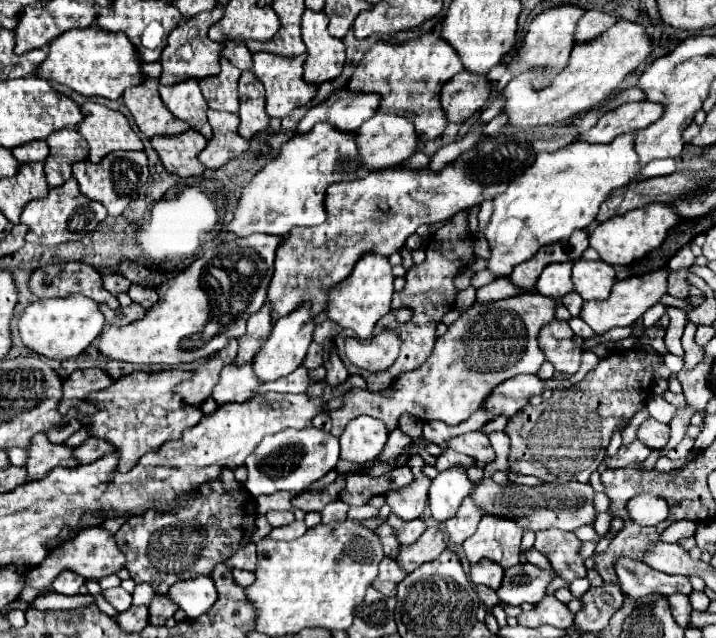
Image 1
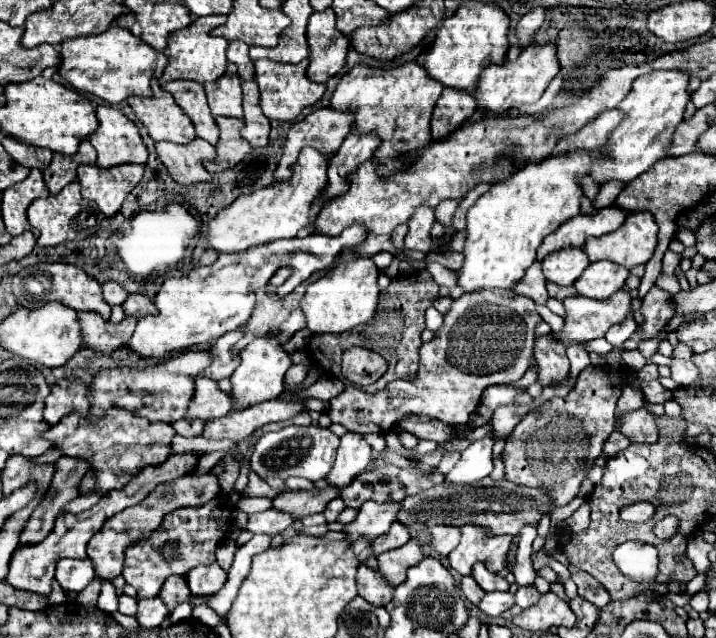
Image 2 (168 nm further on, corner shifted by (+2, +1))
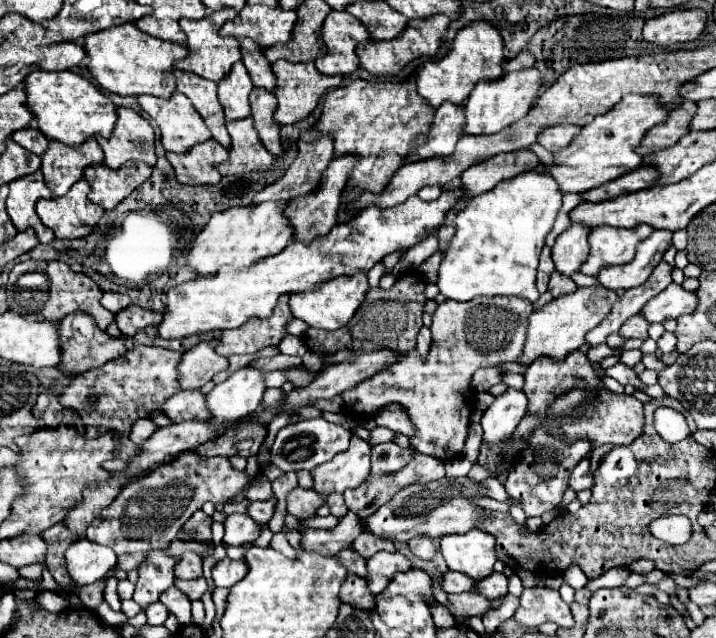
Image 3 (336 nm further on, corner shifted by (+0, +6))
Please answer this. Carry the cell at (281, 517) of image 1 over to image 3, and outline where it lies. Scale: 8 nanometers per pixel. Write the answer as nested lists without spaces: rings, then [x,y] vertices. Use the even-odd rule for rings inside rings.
[[[228,515],[224,521],[226,545],[250,545],[260,535],[260,525],[250,515]]]

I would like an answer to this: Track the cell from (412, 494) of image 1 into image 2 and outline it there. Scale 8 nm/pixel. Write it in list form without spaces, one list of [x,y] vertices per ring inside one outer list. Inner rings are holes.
[[[364,502],[358,518],[344,526],[348,540],[354,542],[358,536],[376,538],[380,534],[386,534],[390,530],[390,524],[396,520],[396,510],[400,510],[398,502]]]

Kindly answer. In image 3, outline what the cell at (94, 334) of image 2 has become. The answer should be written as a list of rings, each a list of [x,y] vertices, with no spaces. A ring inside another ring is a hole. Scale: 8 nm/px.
[[[72,313],[64,317],[58,325],[58,333],[60,333],[60,345],[62,345],[62,357],[60,357],[58,369],[62,371],[64,377],[76,377],[90,369],[102,367],[106,361],[114,361],[116,357],[126,353],[126,341],[112,339],[106,331],[98,329],[94,319],[86,313]]]

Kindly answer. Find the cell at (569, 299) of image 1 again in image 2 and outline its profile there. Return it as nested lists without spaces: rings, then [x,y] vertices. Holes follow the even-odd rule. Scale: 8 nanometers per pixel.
[[[548,284],[548,292],[550,292],[550,298],[556,298],[556,300],[564,300],[564,298],[568,298],[568,296],[576,296],[574,286],[570,286],[570,288],[560,288],[560,286],[556,286],[556,284]]]

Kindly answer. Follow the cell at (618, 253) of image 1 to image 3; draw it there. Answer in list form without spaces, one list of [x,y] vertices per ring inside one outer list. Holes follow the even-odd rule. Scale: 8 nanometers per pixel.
[[[638,225],[634,229],[620,227],[596,227],[590,233],[590,253],[584,265],[580,265],[580,273],[598,275],[600,269],[610,265],[630,263],[636,253],[636,245],[646,239],[654,229],[650,225]]]

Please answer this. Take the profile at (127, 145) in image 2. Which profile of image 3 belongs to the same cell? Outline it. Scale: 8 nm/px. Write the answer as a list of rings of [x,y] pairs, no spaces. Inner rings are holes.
[[[128,107],[118,109],[118,123],[110,139],[96,139],[104,149],[104,163],[110,169],[122,167],[126,161],[142,161],[150,167],[156,165],[154,129],[150,123]]]

